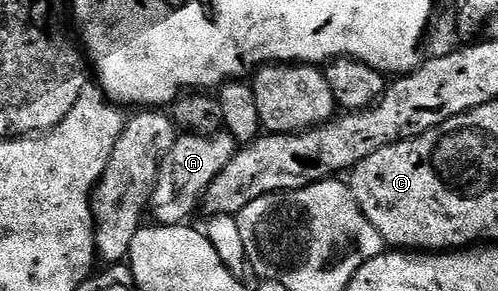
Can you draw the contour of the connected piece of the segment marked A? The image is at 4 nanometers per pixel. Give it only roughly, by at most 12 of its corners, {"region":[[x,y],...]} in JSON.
{"region":[[182,135],[162,158],[149,216],[189,222],[236,142]]}

